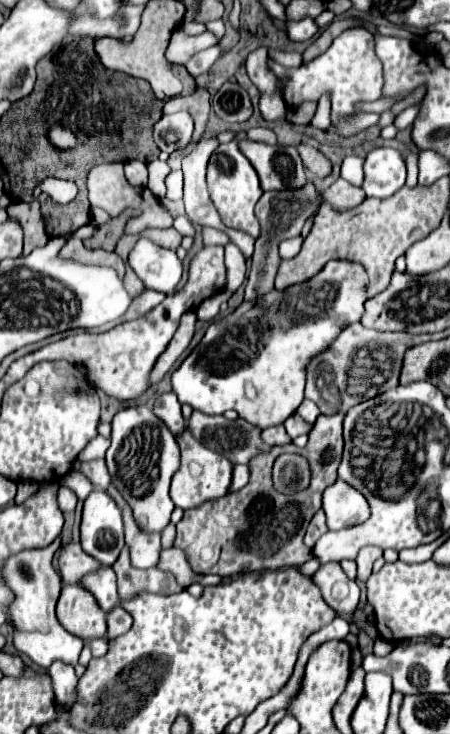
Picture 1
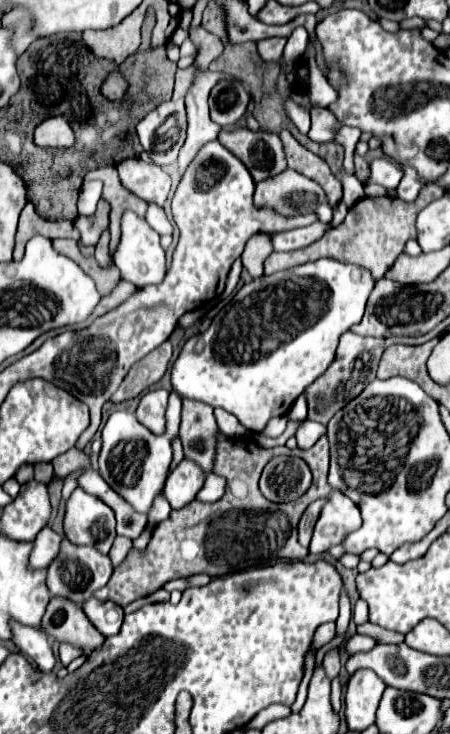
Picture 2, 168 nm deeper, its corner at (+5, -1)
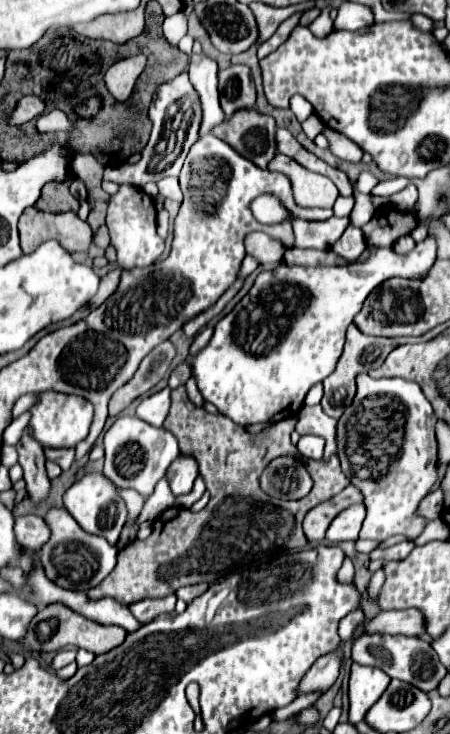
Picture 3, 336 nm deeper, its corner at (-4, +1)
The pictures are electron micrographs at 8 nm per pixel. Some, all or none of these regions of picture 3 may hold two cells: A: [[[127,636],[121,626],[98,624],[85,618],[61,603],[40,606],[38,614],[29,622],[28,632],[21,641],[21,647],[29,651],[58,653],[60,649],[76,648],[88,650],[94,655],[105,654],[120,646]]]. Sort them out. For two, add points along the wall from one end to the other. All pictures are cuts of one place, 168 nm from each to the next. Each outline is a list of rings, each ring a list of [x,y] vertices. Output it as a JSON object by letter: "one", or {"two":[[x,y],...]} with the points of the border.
{"A":"one"}

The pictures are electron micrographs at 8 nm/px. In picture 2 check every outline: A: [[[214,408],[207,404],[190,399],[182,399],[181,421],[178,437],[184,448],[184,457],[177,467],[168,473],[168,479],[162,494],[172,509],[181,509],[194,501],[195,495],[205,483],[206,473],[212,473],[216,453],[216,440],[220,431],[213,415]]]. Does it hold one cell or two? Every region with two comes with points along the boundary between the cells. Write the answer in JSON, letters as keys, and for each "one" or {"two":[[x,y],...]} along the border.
{"A":{"two":[[184,457],[192,459],[205,473]]}}

